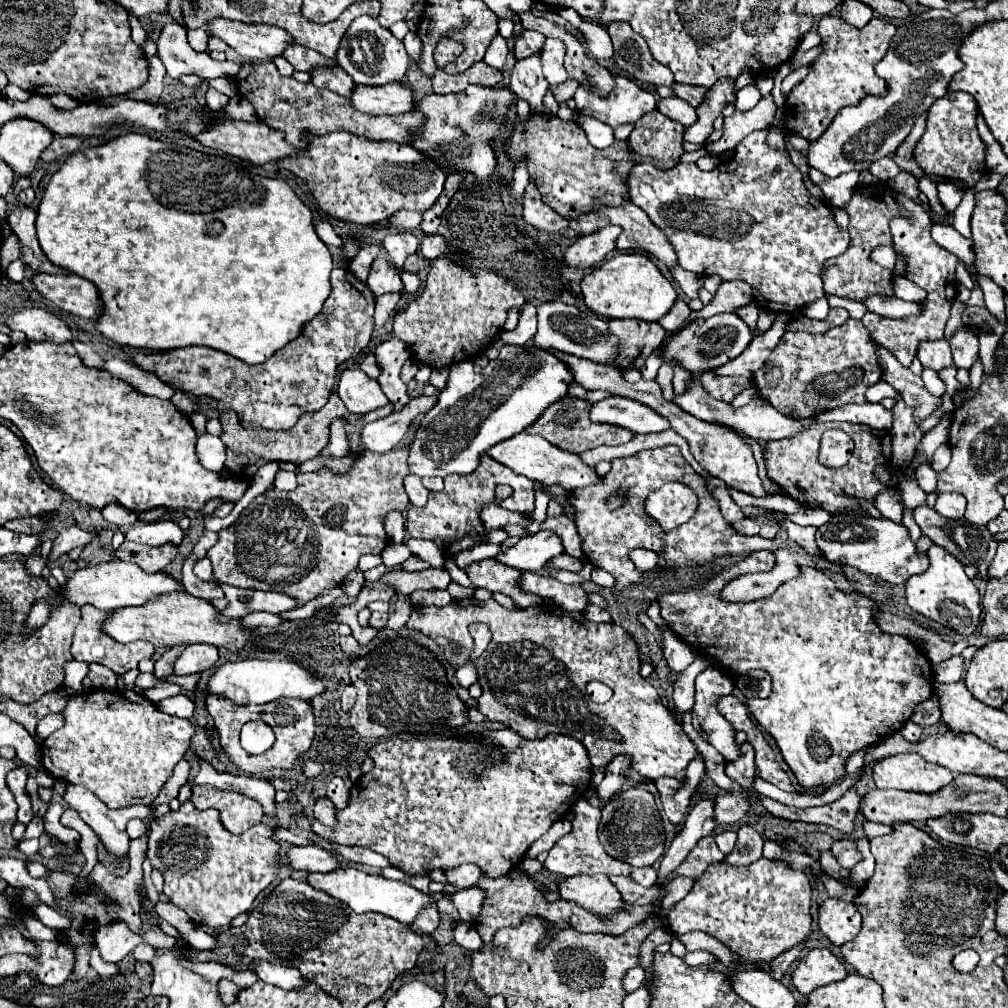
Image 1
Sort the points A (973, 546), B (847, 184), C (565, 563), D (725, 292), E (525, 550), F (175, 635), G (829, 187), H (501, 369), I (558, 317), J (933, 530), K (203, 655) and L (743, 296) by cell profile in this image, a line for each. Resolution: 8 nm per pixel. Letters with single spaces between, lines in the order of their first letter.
A J
B G
C
D L
E
F
H
I
K

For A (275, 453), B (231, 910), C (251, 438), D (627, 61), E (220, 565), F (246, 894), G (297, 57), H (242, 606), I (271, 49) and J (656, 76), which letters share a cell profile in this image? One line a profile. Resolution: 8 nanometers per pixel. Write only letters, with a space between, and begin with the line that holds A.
A C
B F
D J
E
G
H
I

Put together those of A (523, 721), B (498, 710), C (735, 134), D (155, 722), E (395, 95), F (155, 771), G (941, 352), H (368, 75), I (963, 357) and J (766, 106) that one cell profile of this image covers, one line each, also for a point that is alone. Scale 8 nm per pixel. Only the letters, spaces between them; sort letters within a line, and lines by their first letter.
A B
C J
D F
E
G
H
I

